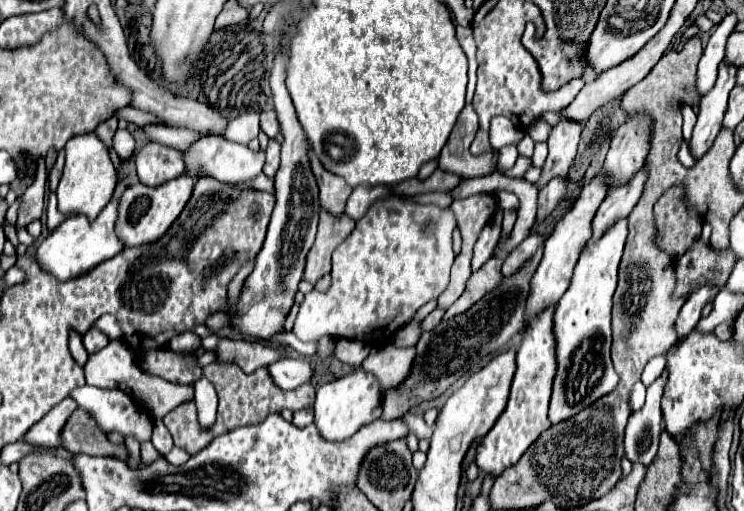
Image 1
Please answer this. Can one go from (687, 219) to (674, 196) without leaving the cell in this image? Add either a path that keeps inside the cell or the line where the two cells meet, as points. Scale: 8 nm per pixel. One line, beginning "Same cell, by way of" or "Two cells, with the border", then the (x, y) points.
Same cell, by way of (680, 208)

